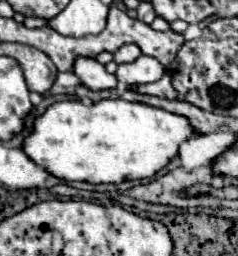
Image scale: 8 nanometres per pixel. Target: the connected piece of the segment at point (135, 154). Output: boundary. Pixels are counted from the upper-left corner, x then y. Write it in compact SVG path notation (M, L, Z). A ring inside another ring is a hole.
M104 99L92 105L80 101L52 103L40 117L34 119L32 131L24 137L22 151L46 169L50 175L62 181L86 181L86 183L122 183L124 179L146 179L160 171L178 155L178 145L196 131L186 117L156 109L144 103L130 103L122 99Z

